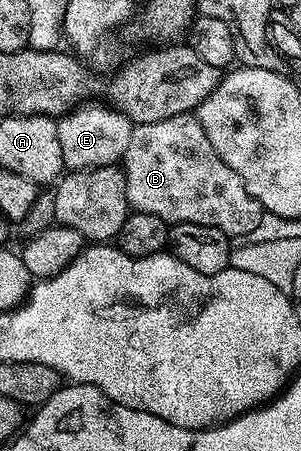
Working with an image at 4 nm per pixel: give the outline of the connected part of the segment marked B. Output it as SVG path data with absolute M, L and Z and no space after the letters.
M193 113L136 126L123 168L130 210L159 215L159 219L173 225L199 223L215 227L230 239L245 239L259 224L261 204L249 194L245 181L219 159L207 131Z

